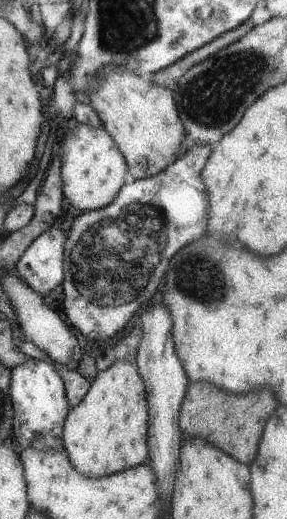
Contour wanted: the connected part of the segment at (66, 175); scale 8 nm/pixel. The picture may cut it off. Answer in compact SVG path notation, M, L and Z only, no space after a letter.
M77 124L68 132L65 129L59 142L61 191L69 203L79 211L105 207L117 195L119 188L129 181L126 163L111 136L101 127L92 128Z

